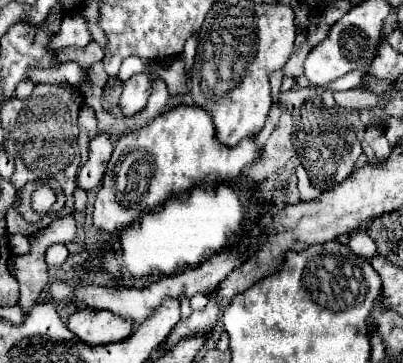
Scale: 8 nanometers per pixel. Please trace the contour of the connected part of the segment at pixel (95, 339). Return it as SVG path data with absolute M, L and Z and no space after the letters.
M85 307L85 309L77 309L67 319L67 329L75 333L89 347L99 347L129 337L133 333L133 323L109 311L95 311Z

